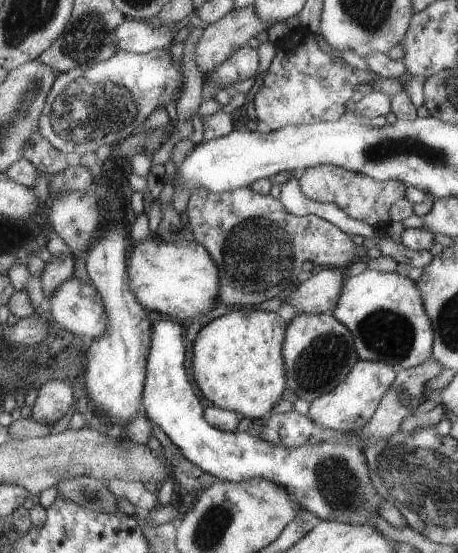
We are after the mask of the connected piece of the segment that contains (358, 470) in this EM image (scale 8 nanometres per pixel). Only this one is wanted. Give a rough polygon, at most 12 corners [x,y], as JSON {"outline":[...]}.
{"outline":[[154,319],[143,409],[219,481],[278,484],[317,520],[373,526],[383,500],[356,442],[283,447],[219,431]]}

